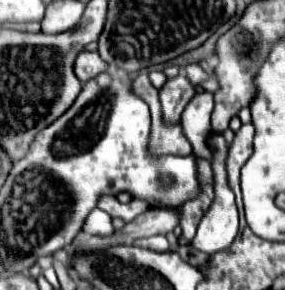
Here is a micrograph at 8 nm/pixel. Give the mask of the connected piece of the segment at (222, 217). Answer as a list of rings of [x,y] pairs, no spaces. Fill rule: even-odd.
[[[210,133],[206,143],[208,143],[210,151],[214,153],[212,169],[214,169],[214,191],[216,191],[216,197],[214,197],[214,203],[210,205],[210,209],[206,211],[206,215],[202,217],[202,221],[198,225],[198,233],[196,233],[194,241],[192,241],[192,247],[196,247],[198,251],[204,251],[208,255],[214,255],[214,253],[222,251],[224,247],[228,247],[234,241],[234,237],[238,233],[238,209],[236,209],[236,203],[234,203],[234,193],[232,193],[232,189],[228,187],[228,181],[226,181],[226,169],[224,169],[224,161],[226,161],[226,155],[228,155],[226,141],[218,133]]]

